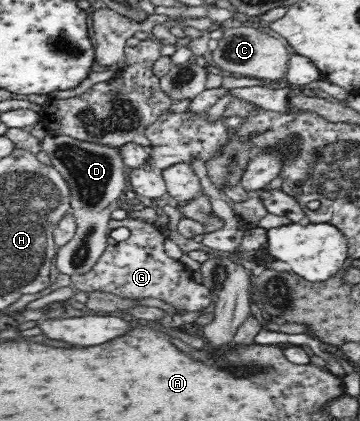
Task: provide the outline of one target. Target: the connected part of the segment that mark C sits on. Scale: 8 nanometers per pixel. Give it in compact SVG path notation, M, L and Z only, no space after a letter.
M239 23L221 27L222 37L217 40L217 48L211 51L213 65L222 71L232 72L234 76L264 79L271 84L286 76L291 55L282 38Z

